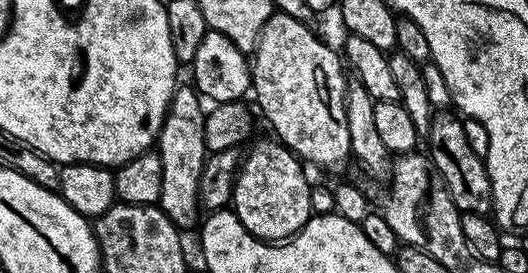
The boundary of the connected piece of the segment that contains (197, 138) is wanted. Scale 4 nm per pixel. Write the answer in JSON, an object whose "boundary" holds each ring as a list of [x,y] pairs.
{"boundary":[[[179,84],[168,103],[166,118],[162,124],[162,129],[158,132],[156,142],[156,152],[160,155],[160,163],[164,166],[164,187],[162,188],[160,208],[166,212],[168,219],[172,219],[172,223],[182,231],[187,231],[186,229],[192,228],[194,224],[195,228],[200,221],[198,184],[200,183],[200,171],[204,167],[208,156],[206,144],[204,143],[204,123],[206,122],[207,110],[202,109],[202,104],[204,104],[203,98],[193,84]]]}

